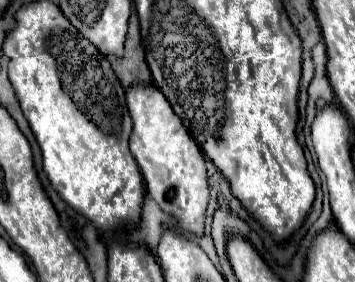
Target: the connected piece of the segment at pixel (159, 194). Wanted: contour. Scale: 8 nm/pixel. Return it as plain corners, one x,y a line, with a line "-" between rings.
134,86
126,92
128,110
134,122
130,134
130,152
134,154
144,182
146,192
156,204
170,216
174,216
184,232
194,236
204,234
204,216
210,200
206,164
200,146
186,132
180,118
168,106
168,100
154,86

